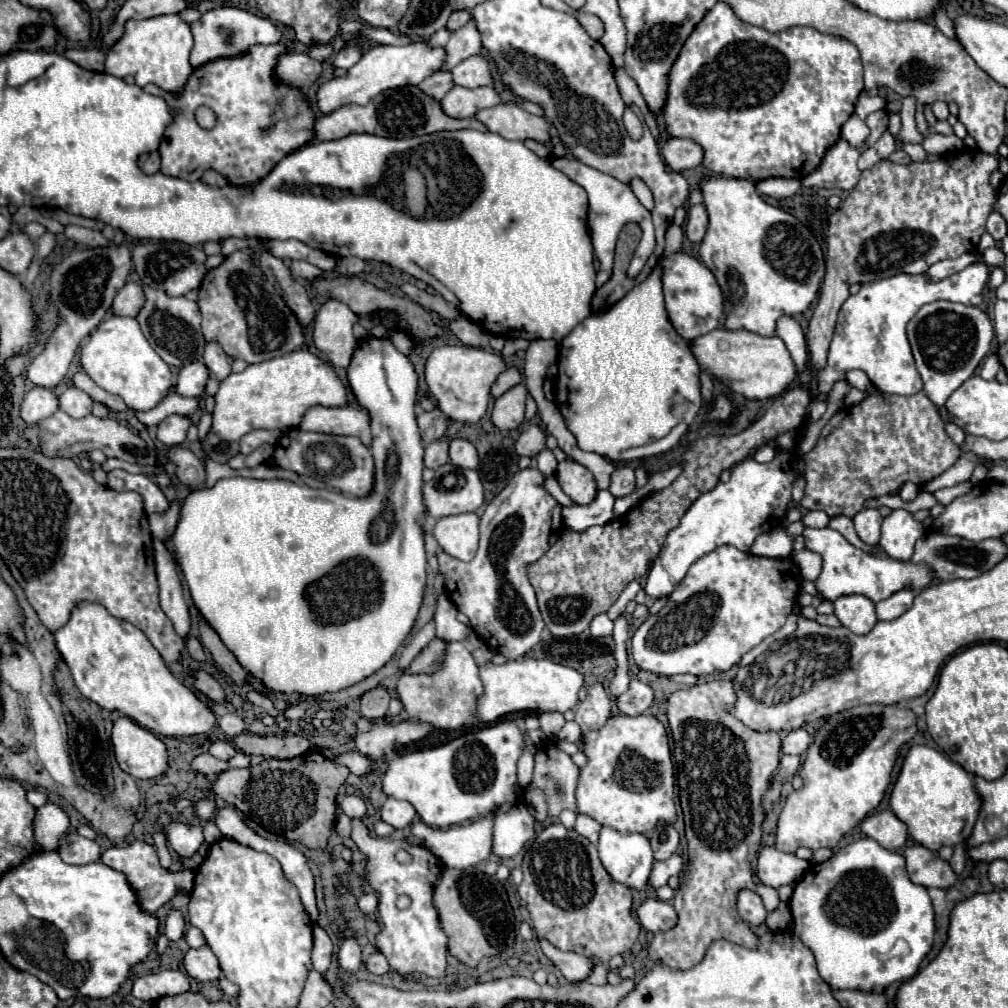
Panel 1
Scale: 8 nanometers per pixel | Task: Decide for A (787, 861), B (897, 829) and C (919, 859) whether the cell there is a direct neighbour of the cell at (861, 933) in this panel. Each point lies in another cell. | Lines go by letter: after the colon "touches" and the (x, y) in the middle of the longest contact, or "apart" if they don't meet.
A: touches (802, 876)
B: touches (879, 844)
C: touches (908, 874)

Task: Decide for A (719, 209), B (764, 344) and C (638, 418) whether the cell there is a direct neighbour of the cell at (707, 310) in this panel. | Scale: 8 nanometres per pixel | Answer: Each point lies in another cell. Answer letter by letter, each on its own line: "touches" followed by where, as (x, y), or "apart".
A: touches (719, 286)
B: touches (705, 334)
C: touches (665, 307)

